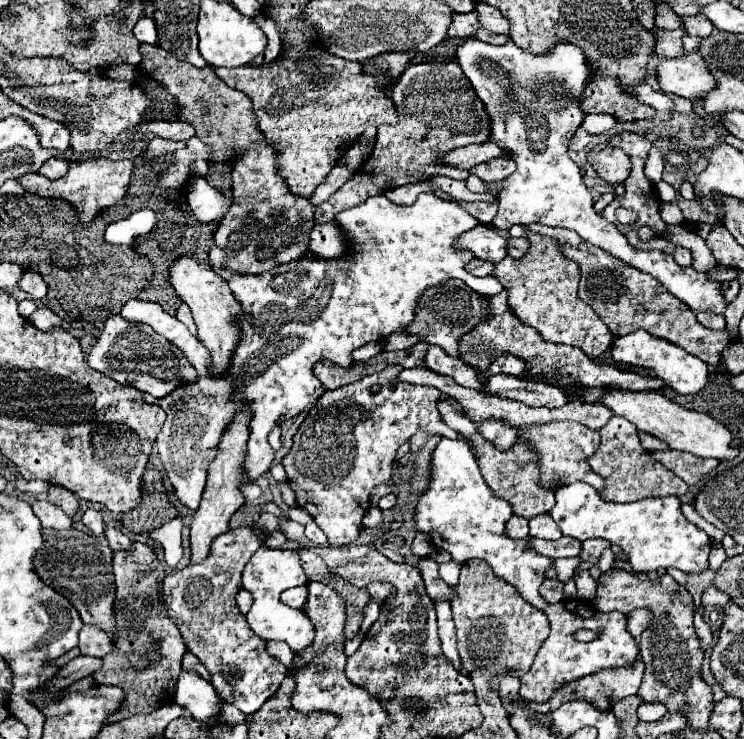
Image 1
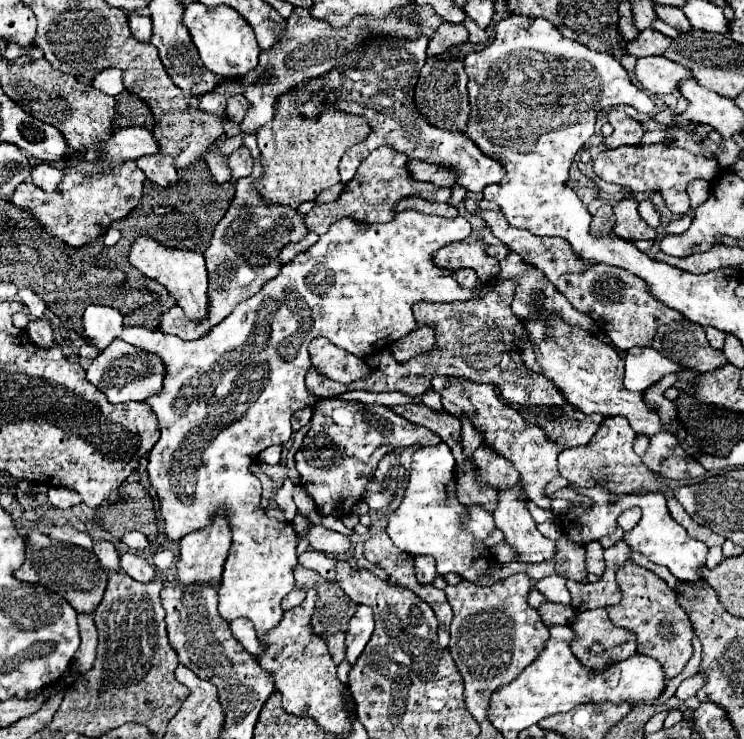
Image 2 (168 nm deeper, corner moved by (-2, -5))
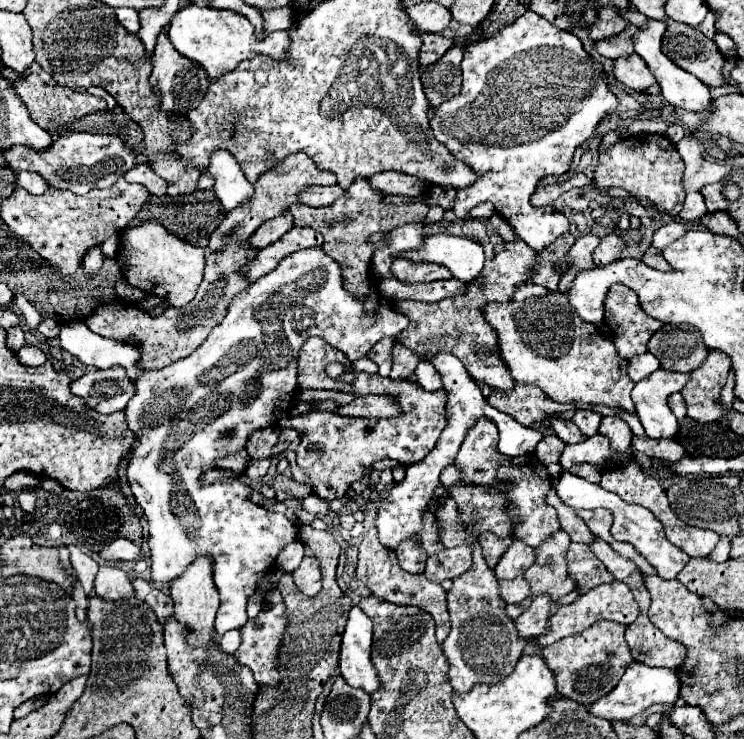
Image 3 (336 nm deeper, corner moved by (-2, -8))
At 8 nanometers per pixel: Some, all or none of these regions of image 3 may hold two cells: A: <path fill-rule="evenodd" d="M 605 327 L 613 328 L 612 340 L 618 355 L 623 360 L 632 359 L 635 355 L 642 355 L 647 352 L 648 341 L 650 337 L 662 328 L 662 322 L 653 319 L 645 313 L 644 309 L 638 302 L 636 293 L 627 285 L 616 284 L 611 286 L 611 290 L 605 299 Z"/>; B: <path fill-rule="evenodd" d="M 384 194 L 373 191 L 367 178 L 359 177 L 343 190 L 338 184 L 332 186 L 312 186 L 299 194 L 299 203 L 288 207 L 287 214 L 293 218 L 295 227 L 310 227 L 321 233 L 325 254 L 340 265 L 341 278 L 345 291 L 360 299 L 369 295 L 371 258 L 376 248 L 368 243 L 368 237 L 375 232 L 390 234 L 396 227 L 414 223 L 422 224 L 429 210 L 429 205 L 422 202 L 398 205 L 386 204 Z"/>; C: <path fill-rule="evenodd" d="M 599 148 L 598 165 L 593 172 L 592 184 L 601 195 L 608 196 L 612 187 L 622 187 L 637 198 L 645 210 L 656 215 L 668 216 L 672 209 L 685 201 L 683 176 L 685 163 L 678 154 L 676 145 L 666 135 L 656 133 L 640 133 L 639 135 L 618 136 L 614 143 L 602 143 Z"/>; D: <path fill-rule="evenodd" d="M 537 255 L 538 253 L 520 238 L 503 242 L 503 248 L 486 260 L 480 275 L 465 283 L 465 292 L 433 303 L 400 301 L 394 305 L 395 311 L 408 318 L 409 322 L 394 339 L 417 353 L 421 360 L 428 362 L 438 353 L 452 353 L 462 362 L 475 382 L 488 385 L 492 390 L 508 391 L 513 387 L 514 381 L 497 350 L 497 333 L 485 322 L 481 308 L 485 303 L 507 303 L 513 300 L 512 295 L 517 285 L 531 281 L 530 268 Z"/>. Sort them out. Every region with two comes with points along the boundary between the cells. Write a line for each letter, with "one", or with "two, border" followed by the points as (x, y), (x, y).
A: one
B: two, border (344, 190), (339, 197), (324, 206), (315, 207), (299, 203)
C: one
D: one

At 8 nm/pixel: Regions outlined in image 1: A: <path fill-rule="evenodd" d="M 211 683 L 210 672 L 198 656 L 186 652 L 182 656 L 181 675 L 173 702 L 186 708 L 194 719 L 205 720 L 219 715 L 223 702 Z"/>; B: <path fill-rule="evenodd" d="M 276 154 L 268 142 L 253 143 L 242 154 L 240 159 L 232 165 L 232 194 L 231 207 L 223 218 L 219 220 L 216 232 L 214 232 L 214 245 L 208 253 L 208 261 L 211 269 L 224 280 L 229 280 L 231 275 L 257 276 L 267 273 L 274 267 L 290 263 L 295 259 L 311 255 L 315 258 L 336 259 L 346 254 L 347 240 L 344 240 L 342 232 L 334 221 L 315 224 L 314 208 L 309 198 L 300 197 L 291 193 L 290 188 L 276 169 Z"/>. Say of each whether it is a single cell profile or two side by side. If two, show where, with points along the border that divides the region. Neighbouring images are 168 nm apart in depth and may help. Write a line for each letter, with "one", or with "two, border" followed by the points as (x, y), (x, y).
A: two, border (181, 670), (194, 672), (210, 684)
B: two, border (315, 224), (309, 231), (308, 249), (306, 251), (308, 254)

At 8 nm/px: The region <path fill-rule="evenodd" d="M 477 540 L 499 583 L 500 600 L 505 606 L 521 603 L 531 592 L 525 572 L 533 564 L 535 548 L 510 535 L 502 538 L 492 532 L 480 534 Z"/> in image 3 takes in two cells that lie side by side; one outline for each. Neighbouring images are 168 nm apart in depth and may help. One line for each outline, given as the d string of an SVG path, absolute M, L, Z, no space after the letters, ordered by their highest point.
M484 532L477 539L482 545L482 555L490 568L495 569L496 564L500 562L502 555L507 551L514 538L510 535L506 538L498 537L495 533Z
M514 539L493 569L499 583L500 600L505 606L521 603L530 595L531 589L525 579L525 572L533 564L534 552L535 548Z

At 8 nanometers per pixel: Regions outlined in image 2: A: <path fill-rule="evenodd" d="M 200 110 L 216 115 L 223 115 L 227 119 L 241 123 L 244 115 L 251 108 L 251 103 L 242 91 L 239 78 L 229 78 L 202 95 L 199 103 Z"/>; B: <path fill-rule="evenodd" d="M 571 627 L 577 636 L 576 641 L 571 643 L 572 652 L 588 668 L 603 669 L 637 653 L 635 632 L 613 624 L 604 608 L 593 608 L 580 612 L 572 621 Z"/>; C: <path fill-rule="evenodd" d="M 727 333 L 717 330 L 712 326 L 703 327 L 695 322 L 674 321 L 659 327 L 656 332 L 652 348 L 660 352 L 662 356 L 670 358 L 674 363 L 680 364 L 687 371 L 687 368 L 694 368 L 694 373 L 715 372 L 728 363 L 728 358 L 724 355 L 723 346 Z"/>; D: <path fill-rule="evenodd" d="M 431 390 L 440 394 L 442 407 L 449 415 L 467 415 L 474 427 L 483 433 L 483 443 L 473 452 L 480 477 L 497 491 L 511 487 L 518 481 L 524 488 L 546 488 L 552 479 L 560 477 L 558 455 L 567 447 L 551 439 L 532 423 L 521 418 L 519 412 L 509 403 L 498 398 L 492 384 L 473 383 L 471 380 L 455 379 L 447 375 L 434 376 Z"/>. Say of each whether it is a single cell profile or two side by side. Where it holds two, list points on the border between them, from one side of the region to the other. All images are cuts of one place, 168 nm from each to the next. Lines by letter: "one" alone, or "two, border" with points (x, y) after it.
A: two, border (242, 93), (233, 94), (227, 98), (224, 113)
B: one
C: two, border (705, 327), (704, 334), (707, 341), (713, 347), (722, 350)
D: two, border (483, 443), (485, 442), (498, 452), (501, 452), (511, 461), (519, 474), (519, 480)

